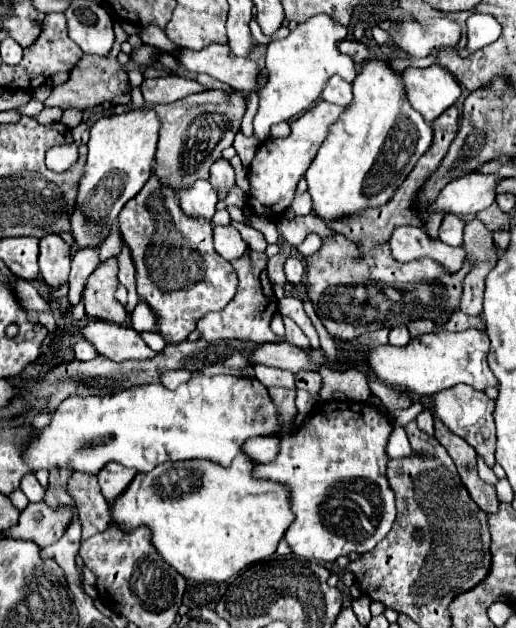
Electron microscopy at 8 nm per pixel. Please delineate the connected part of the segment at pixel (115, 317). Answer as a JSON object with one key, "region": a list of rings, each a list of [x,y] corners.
{"region":[[[111,256],[101,262],[101,268],[89,276],[89,284],[85,286],[85,312],[93,318],[101,318],[105,322],[123,324],[127,320],[125,308],[115,300],[115,292],[119,286],[119,264],[117,256]]]}

